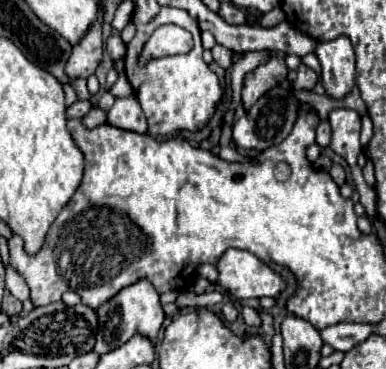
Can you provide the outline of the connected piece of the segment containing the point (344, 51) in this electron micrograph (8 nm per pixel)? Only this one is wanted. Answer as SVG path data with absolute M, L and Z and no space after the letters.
M340 36L332 42L320 42L316 56L322 66L322 84L328 96L340 100L354 86L354 64L356 54L346 36Z

